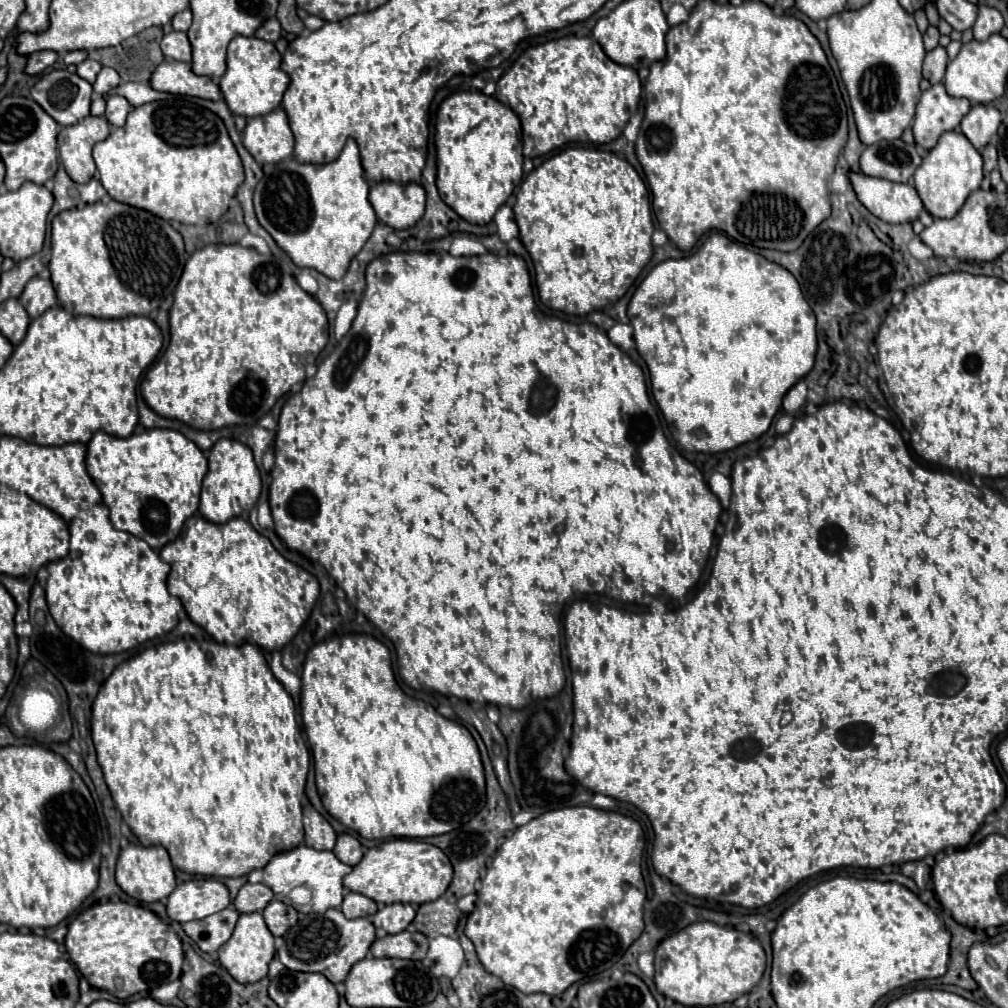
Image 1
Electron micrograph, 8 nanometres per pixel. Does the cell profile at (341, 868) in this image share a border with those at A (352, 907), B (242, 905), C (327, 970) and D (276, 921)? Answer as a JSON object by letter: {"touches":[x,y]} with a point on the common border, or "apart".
{"A":{"touches":[343,899]},"B":{"touches":[269,888]},"C":{"touches":[320,912]},"D":{"touches":[287,904]}}

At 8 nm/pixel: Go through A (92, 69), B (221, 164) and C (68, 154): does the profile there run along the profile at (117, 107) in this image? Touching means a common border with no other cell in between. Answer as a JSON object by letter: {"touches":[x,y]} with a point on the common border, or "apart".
{"A":"apart","B":{"touches":[125,120]},"C":{"touches":[107,121]}}

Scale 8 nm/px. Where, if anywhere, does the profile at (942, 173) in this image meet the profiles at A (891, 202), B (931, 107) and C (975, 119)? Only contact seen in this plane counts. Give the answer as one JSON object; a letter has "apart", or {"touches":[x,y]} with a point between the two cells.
{"A":{"touches":[917,194]},"B":{"touches":[939,137]},"C":{"touches":[967,139]}}

